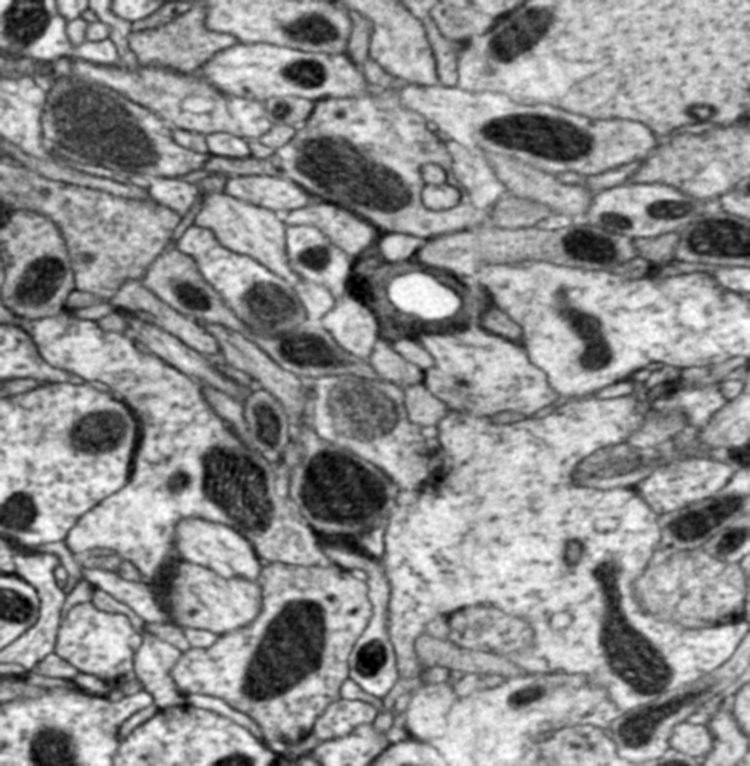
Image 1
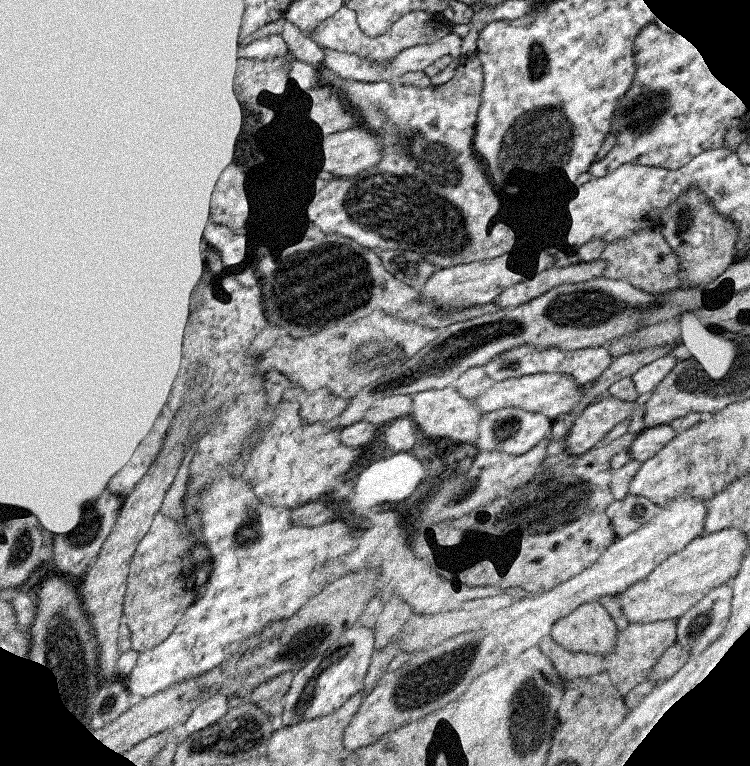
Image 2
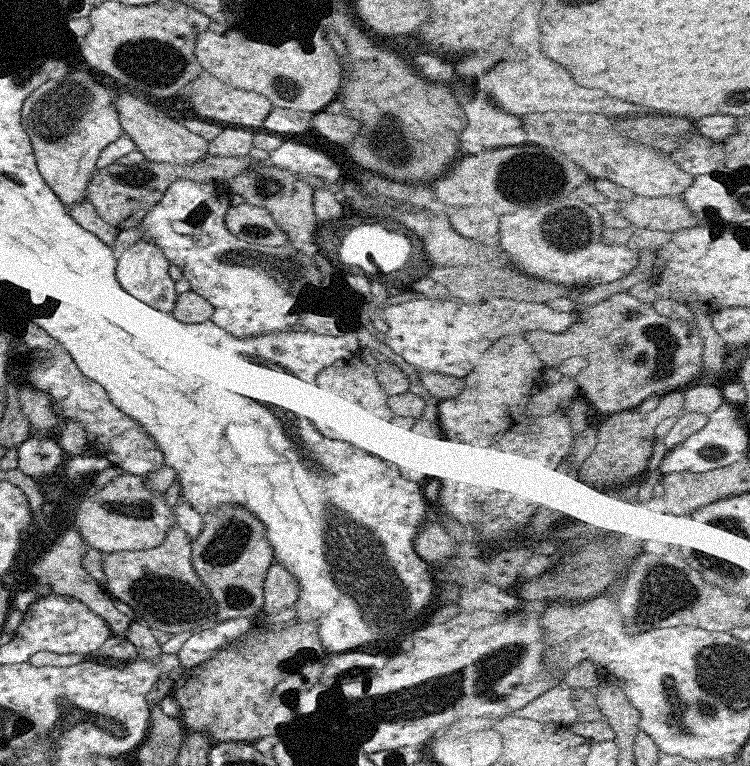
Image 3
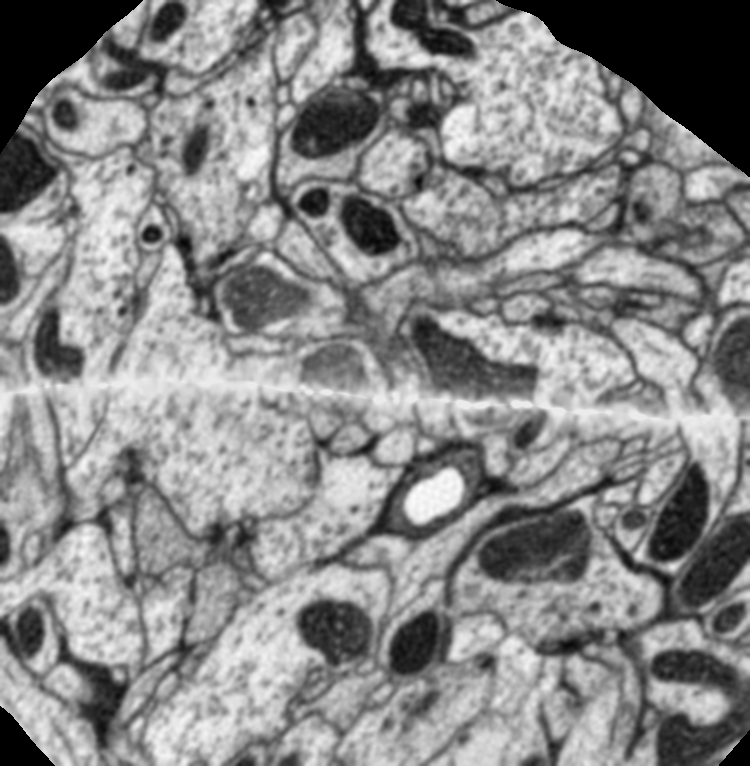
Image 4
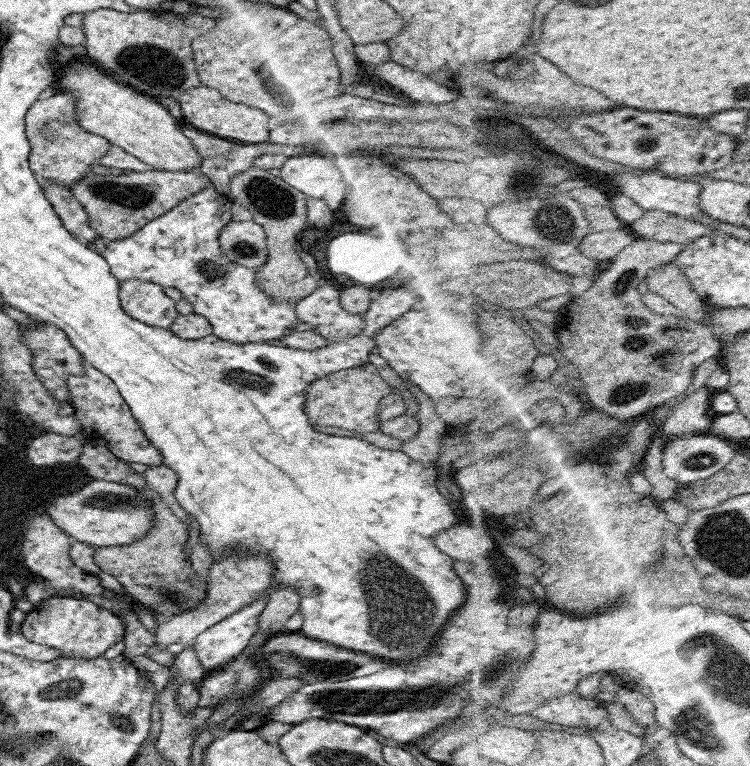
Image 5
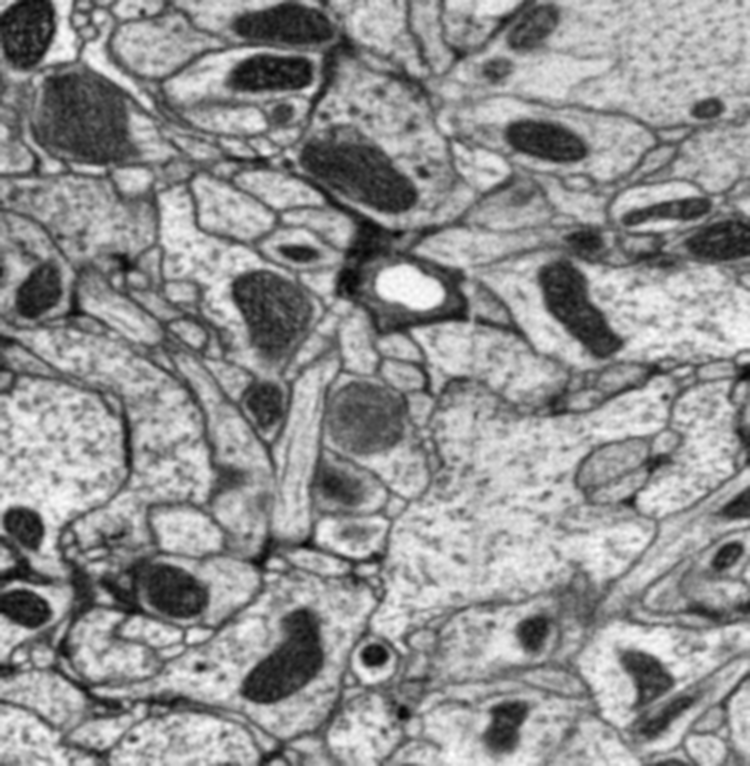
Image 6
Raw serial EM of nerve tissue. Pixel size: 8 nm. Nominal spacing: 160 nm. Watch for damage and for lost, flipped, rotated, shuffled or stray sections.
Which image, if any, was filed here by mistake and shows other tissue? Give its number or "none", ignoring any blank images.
none

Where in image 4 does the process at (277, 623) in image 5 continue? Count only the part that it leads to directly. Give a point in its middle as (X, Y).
(295, 243)

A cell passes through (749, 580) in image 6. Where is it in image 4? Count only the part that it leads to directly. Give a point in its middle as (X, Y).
(93, 605)

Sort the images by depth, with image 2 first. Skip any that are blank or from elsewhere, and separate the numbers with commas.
2, 1, 6, 4, 3, 5

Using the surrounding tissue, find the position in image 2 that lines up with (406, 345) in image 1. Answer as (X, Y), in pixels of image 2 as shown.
(381, 432)

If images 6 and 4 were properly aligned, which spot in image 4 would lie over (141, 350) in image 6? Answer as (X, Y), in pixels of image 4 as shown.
(535, 257)

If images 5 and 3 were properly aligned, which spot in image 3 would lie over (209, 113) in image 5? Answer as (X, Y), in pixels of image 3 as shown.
(208, 100)

